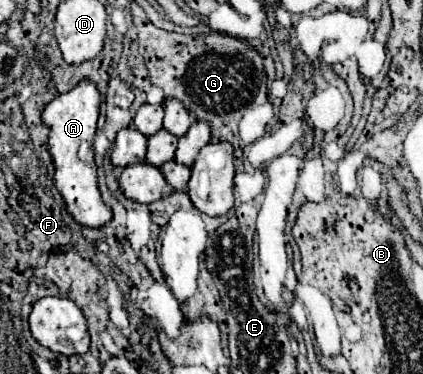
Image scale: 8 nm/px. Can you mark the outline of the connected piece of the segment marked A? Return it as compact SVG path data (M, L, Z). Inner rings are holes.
M85 79L75 89L49 101L41 111L41 121L49 127L47 147L55 165L55 175L53 175L55 187L61 193L65 201L65 209L71 213L71 217L79 225L91 229L103 227L113 217L111 209L101 199L97 187L97 167L93 161L93 139L97 129L99 105L101 105L101 95L97 87Z

